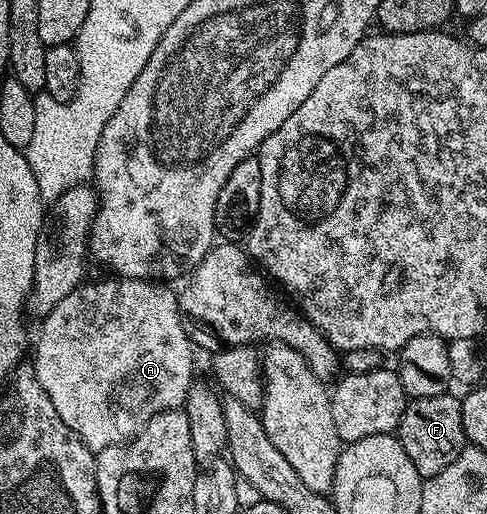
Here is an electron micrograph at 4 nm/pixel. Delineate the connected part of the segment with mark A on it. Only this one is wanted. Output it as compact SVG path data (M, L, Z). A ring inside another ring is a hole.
M109 278L113 280L101 280L98 284L89 284L89 282L82 282L75 290L72 290L71 294L67 295L67 298L63 299L63 302L59 302L57 306L49 314L47 314L40 321L41 333L35 336L35 344L37 340L37 353L33 356L33 365L31 365L31 370L36 376L39 386L47 394L47 398L51 402L51 406L57 412L57 417L63 421L66 426L69 427L70 432L85 445L86 448L90 450L100 450L102 448L110 448L116 444L127 444L133 439L137 433L142 432L147 426L147 422L151 422L151 418L155 418L155 414L160 412L166 412L172 408L181 408L184 405L187 394L189 393L189 387L195 383L195 376L193 376L193 348L195 349L194 341L191 339L190 333L187 331L186 321L183 319L180 308L177 307L177 297L178 293L176 291L172 292L168 287L170 286L165 282L154 282L149 278Z

